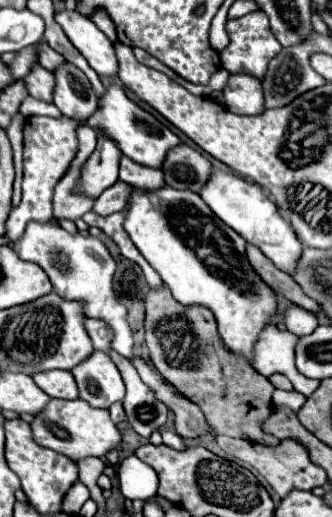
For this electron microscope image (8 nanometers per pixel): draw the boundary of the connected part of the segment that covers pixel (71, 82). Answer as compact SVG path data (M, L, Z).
M63 62L55 72L53 104L63 116L75 120L87 120L97 110L97 96L87 80L87 76L75 68L71 62Z

